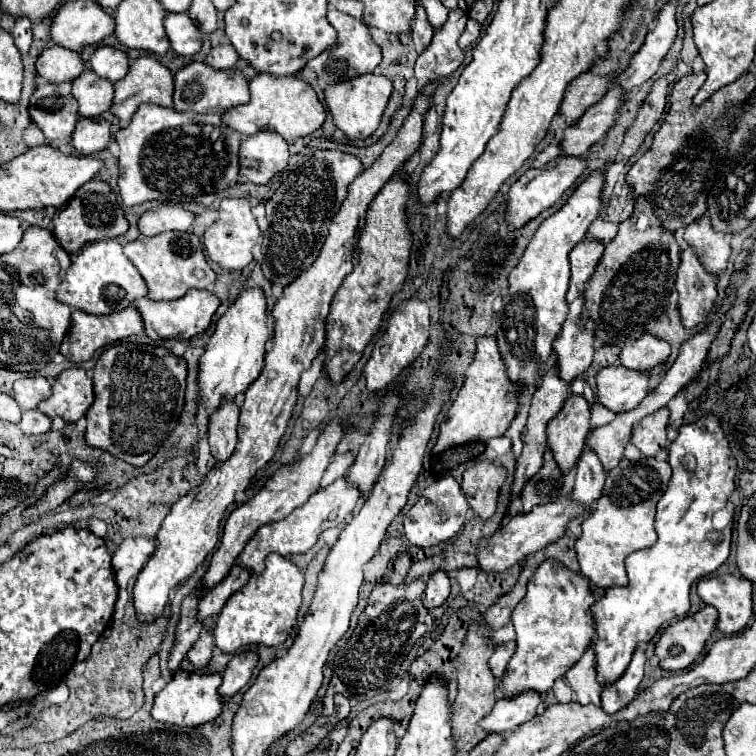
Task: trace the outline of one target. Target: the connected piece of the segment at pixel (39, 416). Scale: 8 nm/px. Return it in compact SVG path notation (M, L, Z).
M26 410L20 420L20 430L24 434L44 434L50 430L50 418L38 410Z

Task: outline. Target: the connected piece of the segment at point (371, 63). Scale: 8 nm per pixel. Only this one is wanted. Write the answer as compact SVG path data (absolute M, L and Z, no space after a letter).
M330 10L328 12L328 22L338 32L338 44L336 44L336 48L330 48L330 50L322 52L320 56L316 56L314 60L310 60L308 66L314 68L316 74L318 74L318 78L324 80L326 84L344 82L344 80L350 80L350 78L360 76L360 74L370 74L380 64L382 52L374 44L374 40L370 38L368 26L364 26L360 20L356 20L356 18L348 16L348 14L342 14L338 10Z

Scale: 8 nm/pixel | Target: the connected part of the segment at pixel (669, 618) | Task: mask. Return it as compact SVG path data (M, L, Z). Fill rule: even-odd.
M704 416L694 424L684 424L678 438L670 444L668 462L672 466L672 480L658 502L654 520L658 542L626 558L626 570L630 578L628 588L606 588L604 596L590 608L596 628L596 640L592 640L590 646L596 654L596 680L600 686L604 686L602 708L608 714L622 710L636 698L646 662L644 650L636 646L650 642L664 624L672 624L684 618L690 610L690 586L722 566L730 554L732 526L726 526L720 532L718 544L708 540L708 534L714 530L714 512L720 508L726 508L728 512L734 510L730 494L736 488L736 460L730 452L718 418ZM686 456L696 458L694 470L684 466Z

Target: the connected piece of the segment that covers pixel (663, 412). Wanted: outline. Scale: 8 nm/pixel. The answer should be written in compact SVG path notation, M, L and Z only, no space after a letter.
M660 408L636 422L636 426L632 428L630 442L644 456L656 456L658 450L666 448L666 426L668 426L668 408Z

